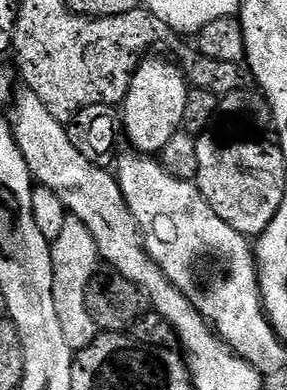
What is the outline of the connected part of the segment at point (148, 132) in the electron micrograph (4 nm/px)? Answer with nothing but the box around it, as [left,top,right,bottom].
[121,56,189,156]

